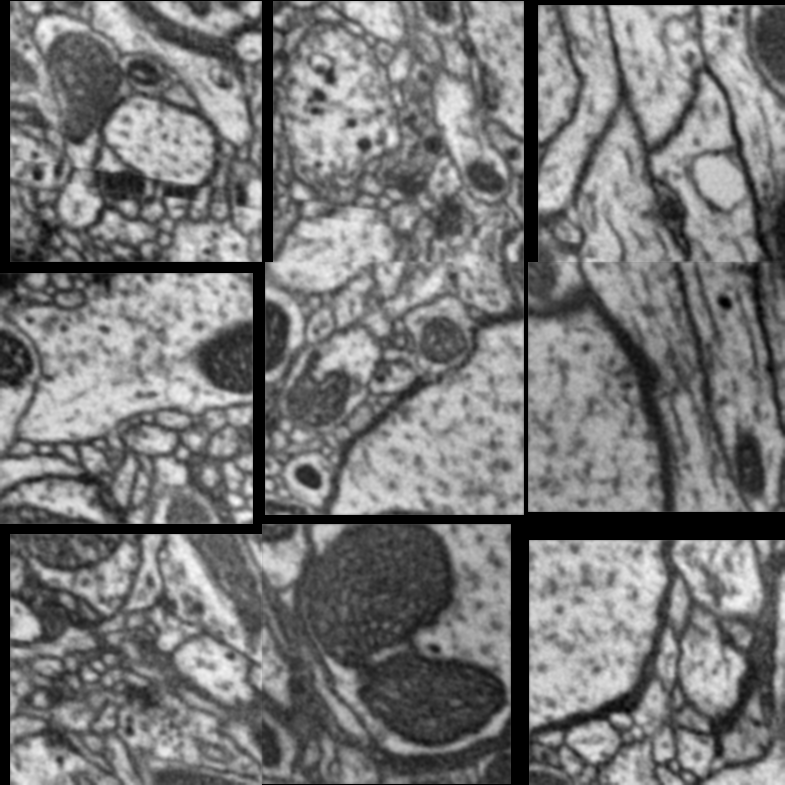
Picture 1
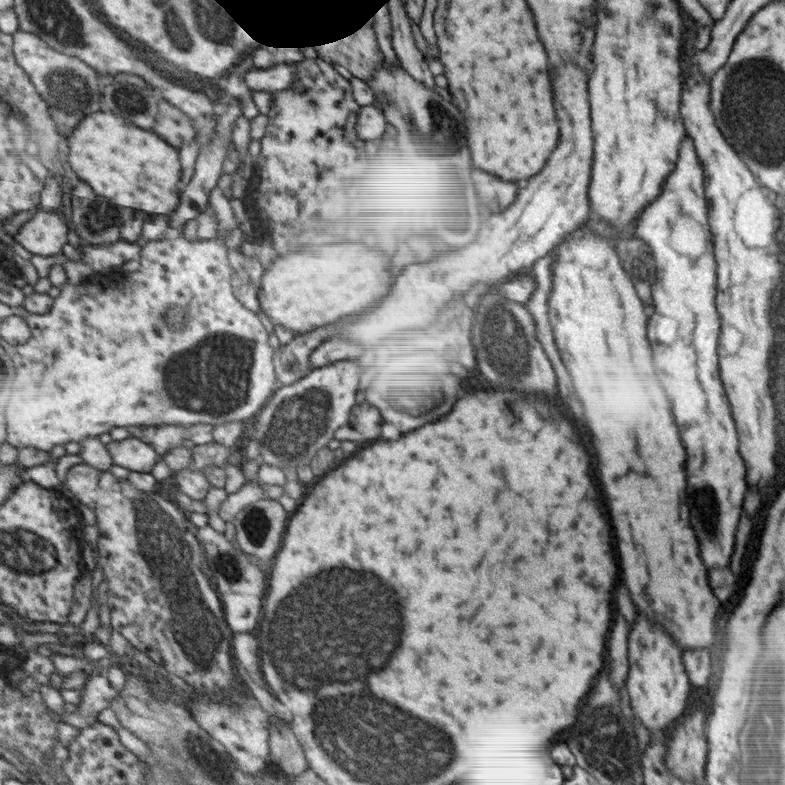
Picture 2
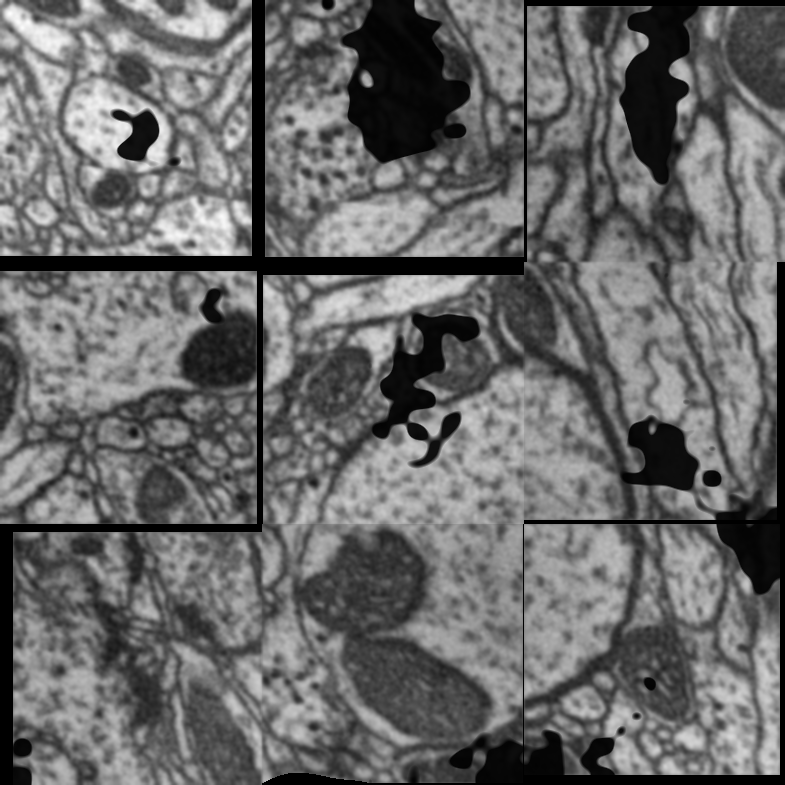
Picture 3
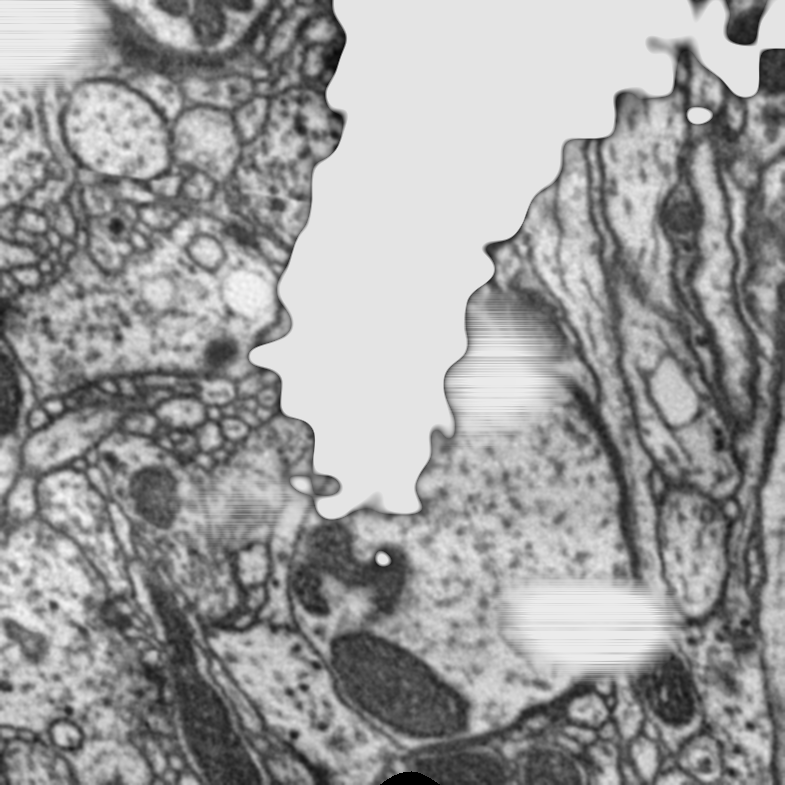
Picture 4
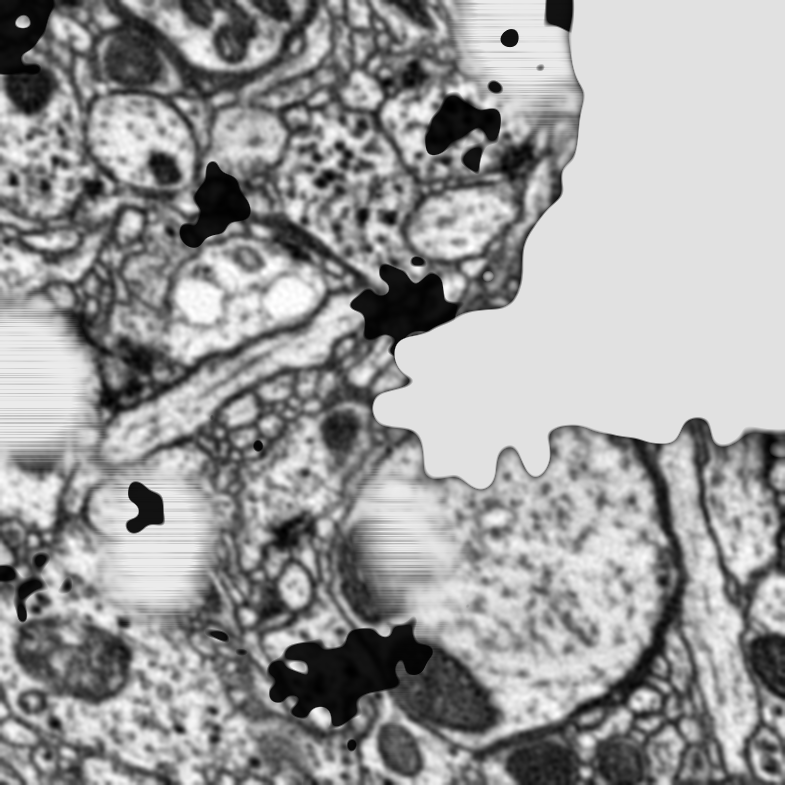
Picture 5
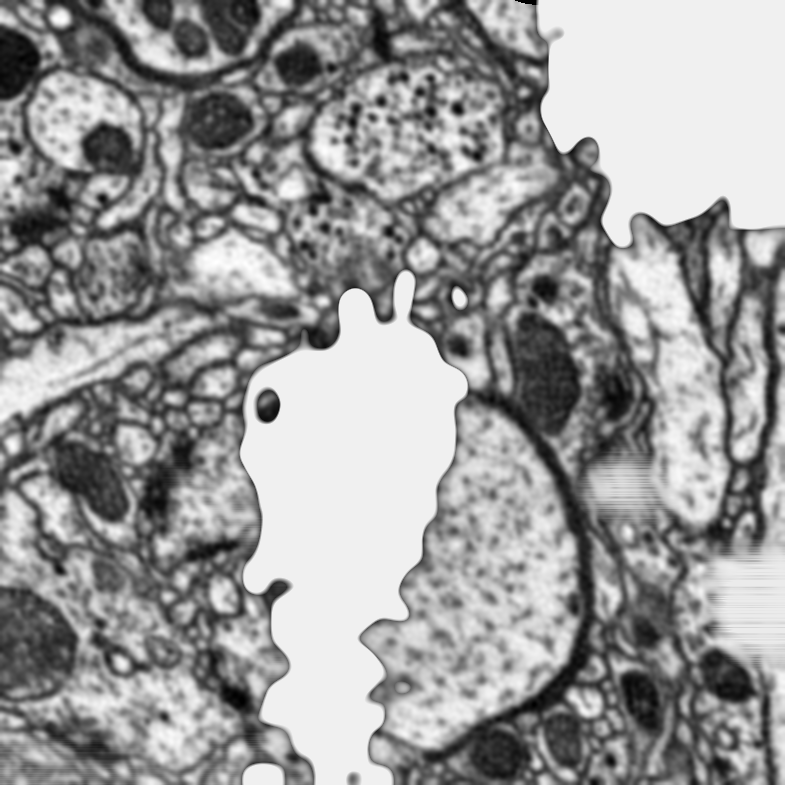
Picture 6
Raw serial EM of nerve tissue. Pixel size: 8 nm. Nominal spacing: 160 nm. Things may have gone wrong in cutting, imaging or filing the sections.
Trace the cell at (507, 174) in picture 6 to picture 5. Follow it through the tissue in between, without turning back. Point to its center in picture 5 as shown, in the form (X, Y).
(455, 225)

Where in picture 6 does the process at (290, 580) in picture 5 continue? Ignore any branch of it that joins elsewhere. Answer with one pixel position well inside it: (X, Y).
(225, 598)

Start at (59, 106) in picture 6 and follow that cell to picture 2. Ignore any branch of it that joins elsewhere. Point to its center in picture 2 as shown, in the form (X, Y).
(134, 167)

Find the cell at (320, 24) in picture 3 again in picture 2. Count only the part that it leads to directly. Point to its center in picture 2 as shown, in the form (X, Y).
(280, 78)

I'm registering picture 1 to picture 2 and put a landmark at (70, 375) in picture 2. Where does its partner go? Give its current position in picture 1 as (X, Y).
(88, 362)

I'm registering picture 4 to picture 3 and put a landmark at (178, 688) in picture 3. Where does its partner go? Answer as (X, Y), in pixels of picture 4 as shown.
(166, 680)

